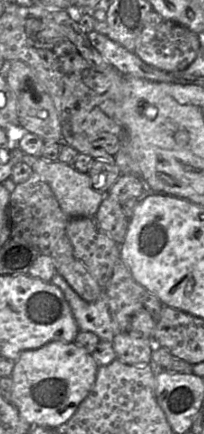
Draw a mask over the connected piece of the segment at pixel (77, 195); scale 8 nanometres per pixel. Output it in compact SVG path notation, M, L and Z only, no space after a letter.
M26 153L23 162L49 184L69 218L95 217L105 194L93 188L88 173L81 173L59 160L47 161Z

